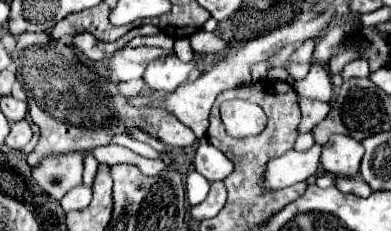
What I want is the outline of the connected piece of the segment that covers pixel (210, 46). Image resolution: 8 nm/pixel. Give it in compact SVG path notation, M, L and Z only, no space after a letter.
M200 30L189 39L195 52L219 54L228 48L228 43L216 32Z

